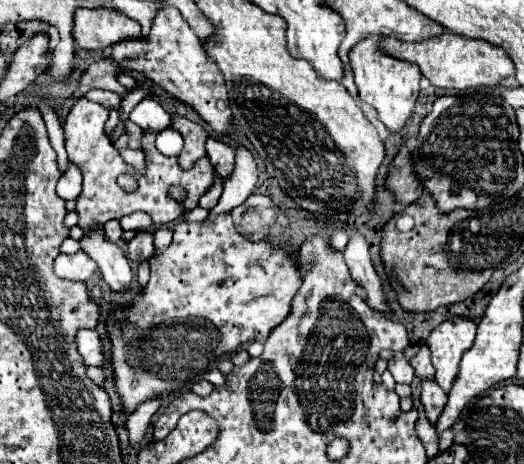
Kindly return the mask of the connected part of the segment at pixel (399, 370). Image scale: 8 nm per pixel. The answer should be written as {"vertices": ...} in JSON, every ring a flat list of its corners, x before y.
{"vertices":[[395,356,389,360,389,372,393,374,395,382,405,382,405,384,411,384,413,380,413,368,409,364,409,360,405,356]]}

